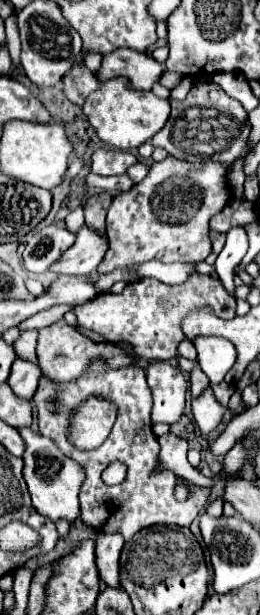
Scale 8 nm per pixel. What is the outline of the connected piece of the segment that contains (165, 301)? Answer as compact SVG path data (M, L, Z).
M190 274L182 284L164 284L160 280L138 280L128 284L120 294L104 292L94 300L74 308L78 322L90 328L110 342L120 342L132 348L132 352L144 360L172 360L176 348L184 340L180 320L196 306L210 306L218 318L230 320L236 310L236 298L232 298L222 282L204 274Z

